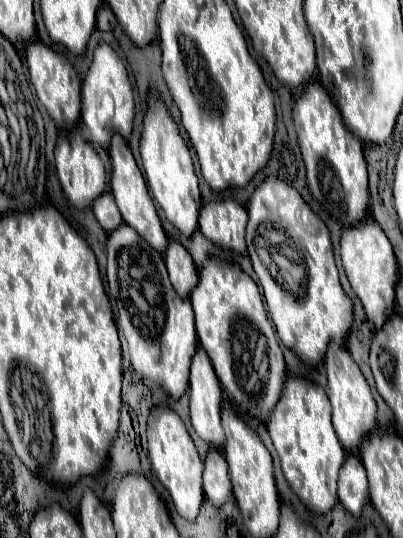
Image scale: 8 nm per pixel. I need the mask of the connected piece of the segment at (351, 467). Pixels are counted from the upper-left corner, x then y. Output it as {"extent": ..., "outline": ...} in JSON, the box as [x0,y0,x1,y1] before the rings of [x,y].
{"extent":[339,455,367,517],"outline":[[[347,455],[339,473],[339,503],[353,515],[359,517],[363,505],[367,503],[367,477],[365,467],[355,455]]]}

